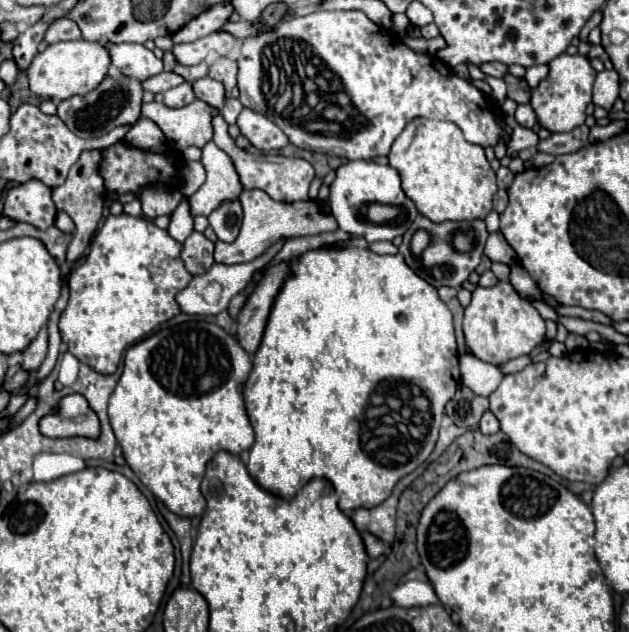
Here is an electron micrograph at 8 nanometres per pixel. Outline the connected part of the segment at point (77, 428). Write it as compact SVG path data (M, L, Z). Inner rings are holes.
M68 395L60 401L56 415L46 415L40 421L40 431L48 437L98 437L100 425L82 395Z

